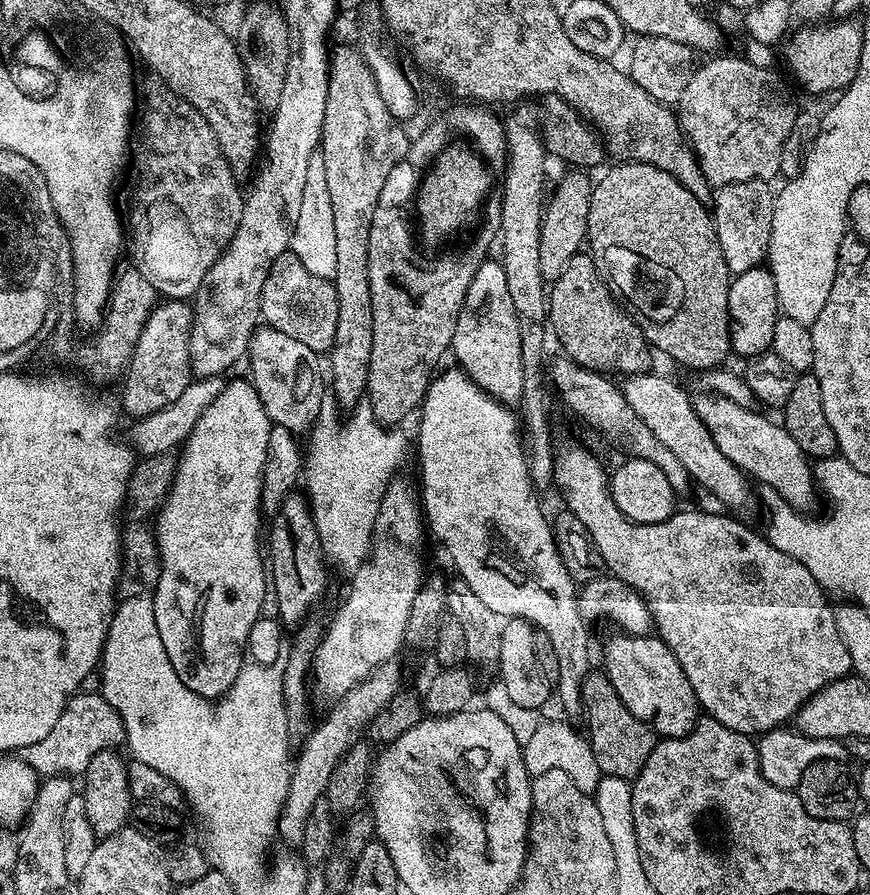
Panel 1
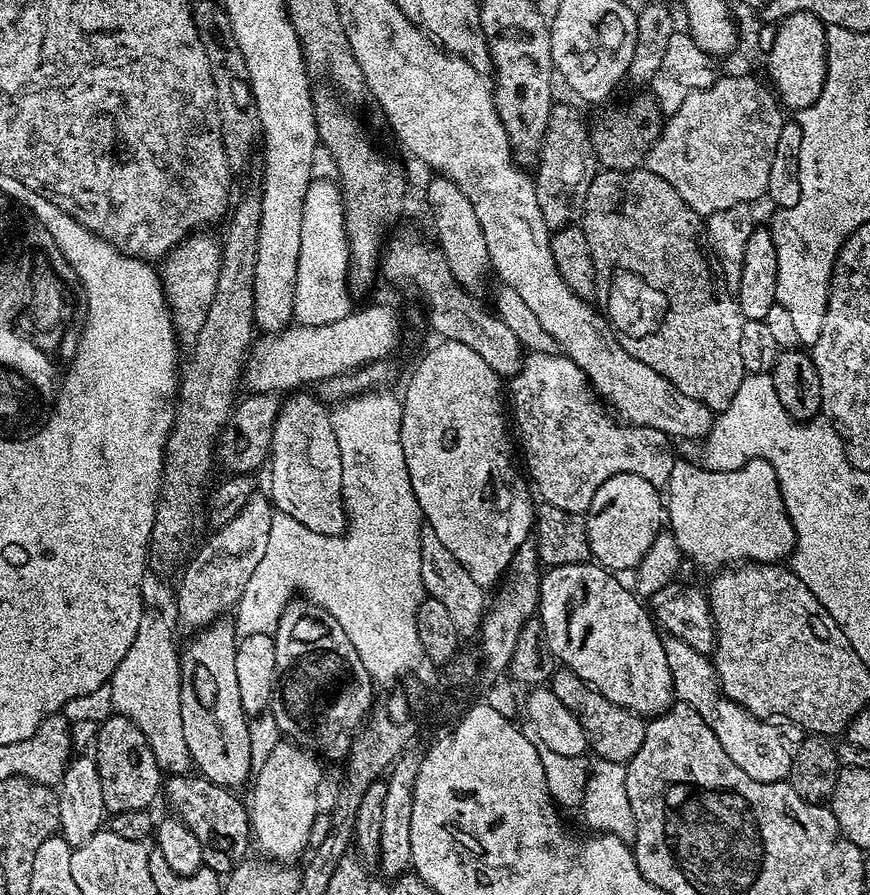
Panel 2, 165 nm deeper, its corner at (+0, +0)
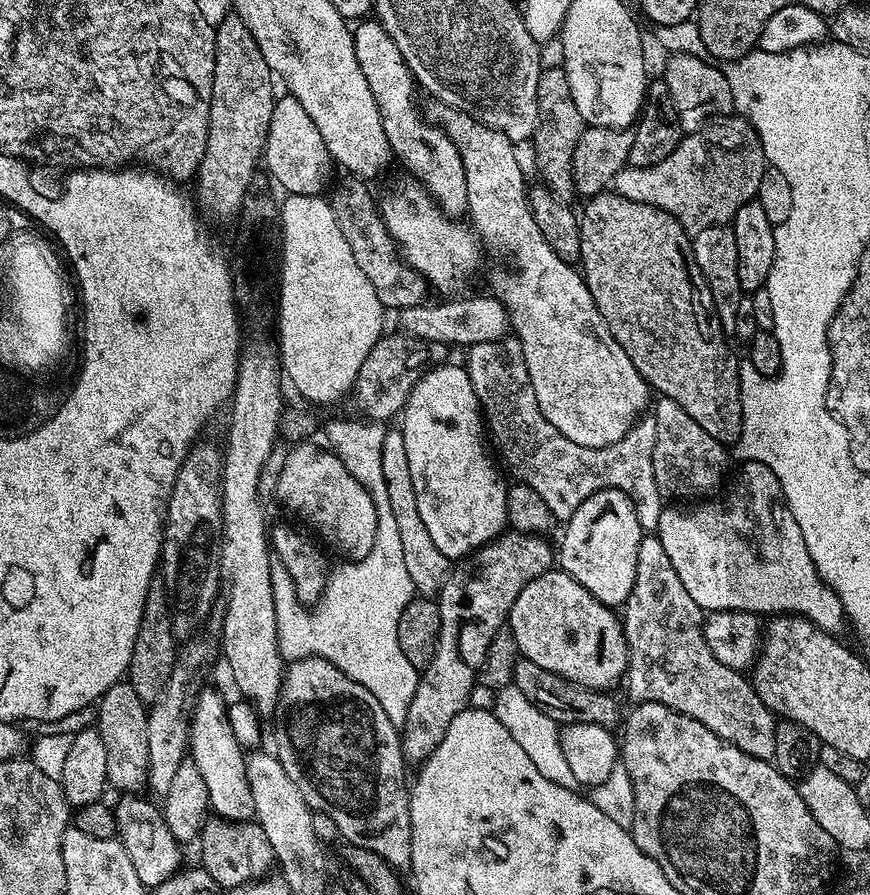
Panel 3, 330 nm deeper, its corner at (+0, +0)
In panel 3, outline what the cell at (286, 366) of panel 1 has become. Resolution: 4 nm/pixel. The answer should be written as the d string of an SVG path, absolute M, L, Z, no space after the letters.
M297 443L296 449L285 455L275 499L280 499L286 511L305 520L338 555L344 556L340 558L348 562L366 558L378 530L378 514L370 494L331 450L308 443Z

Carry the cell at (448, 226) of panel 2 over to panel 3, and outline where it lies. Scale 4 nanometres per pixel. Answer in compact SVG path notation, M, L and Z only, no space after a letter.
M364 18L355 25L352 42L354 44L354 54L358 56L358 66L362 70L362 75L366 77L366 82L370 84L370 94L374 96L374 102L378 104L378 114L382 120L382 130L386 130L386 142L390 142L392 155L397 161L408 167L407 172L411 179L420 183L432 196L432 201L440 207L447 216L460 218L468 211L468 199L466 198L466 170L462 170L462 154L458 154L458 146L450 142L450 138L445 134L439 124L428 120L420 113L420 108L416 105L416 92L418 85L412 78L412 71L406 66L398 46L394 46L394 38L386 34L386 30L375 18Z

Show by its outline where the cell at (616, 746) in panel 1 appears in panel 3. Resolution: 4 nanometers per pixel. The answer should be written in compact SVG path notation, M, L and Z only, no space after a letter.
M523 658L516 661L512 683L516 685L518 690L522 690L522 694L526 694L526 698L530 698L545 714L554 718L556 723L561 726L566 724L601 724L603 728L611 729L612 723L616 719L617 723L622 716L622 711L620 712L619 706L616 705L615 698L608 696L612 694L607 691L575 684L550 670L542 670L542 666Z

